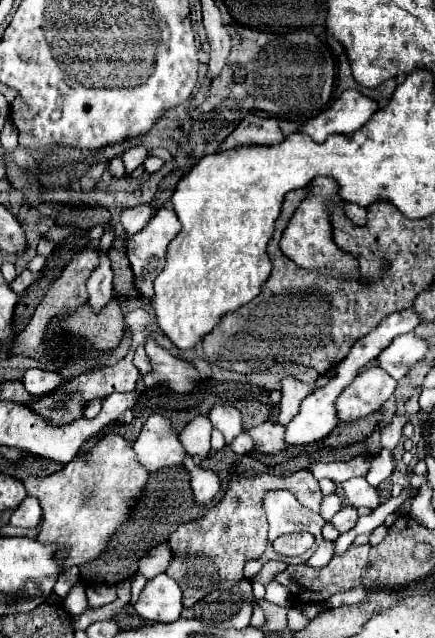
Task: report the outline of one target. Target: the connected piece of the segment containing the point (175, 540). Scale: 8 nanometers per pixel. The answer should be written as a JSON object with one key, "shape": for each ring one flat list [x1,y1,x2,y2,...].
{"shape":[[300,469,294,477,282,475,260,475,260,477,234,477,230,491,224,499,212,507,204,517,178,525,178,529,168,537,172,549,172,563,166,569,166,575,172,577,182,593,184,607,192,607,196,601,214,591,222,579,244,579,242,567,244,561,256,559,264,553,268,541,268,523,262,513,262,493,270,489,288,489,296,499,312,511,318,511,322,501,322,491,318,481,308,469]]}

